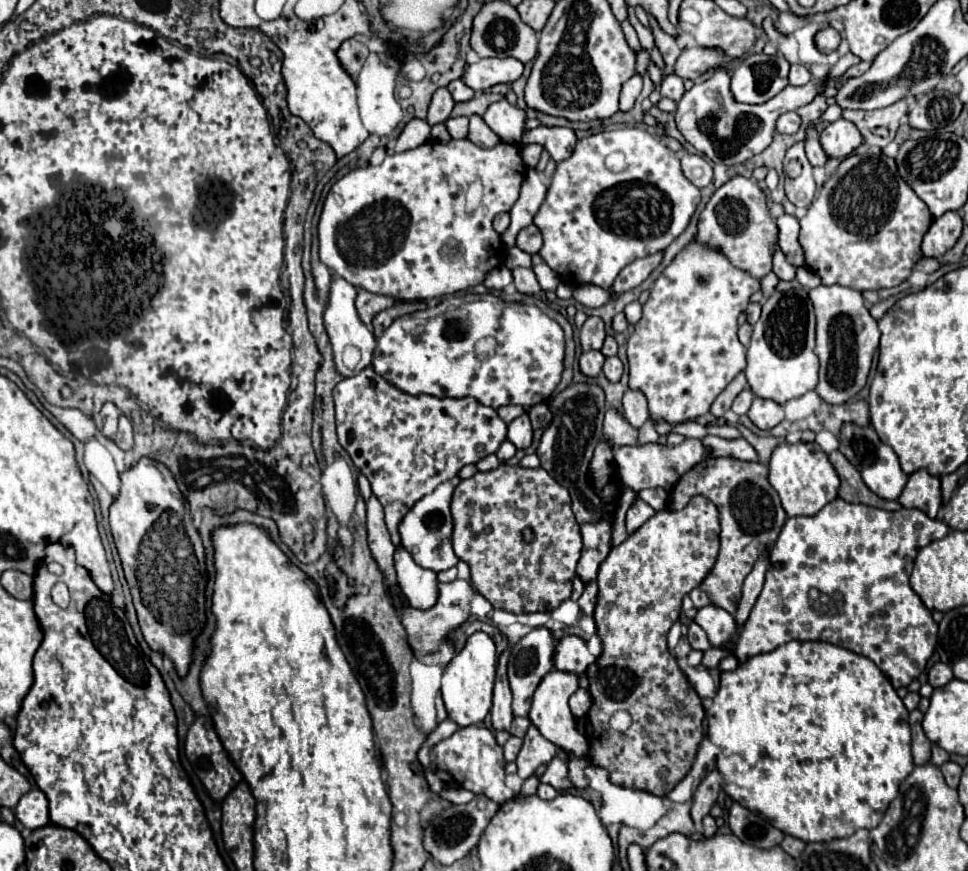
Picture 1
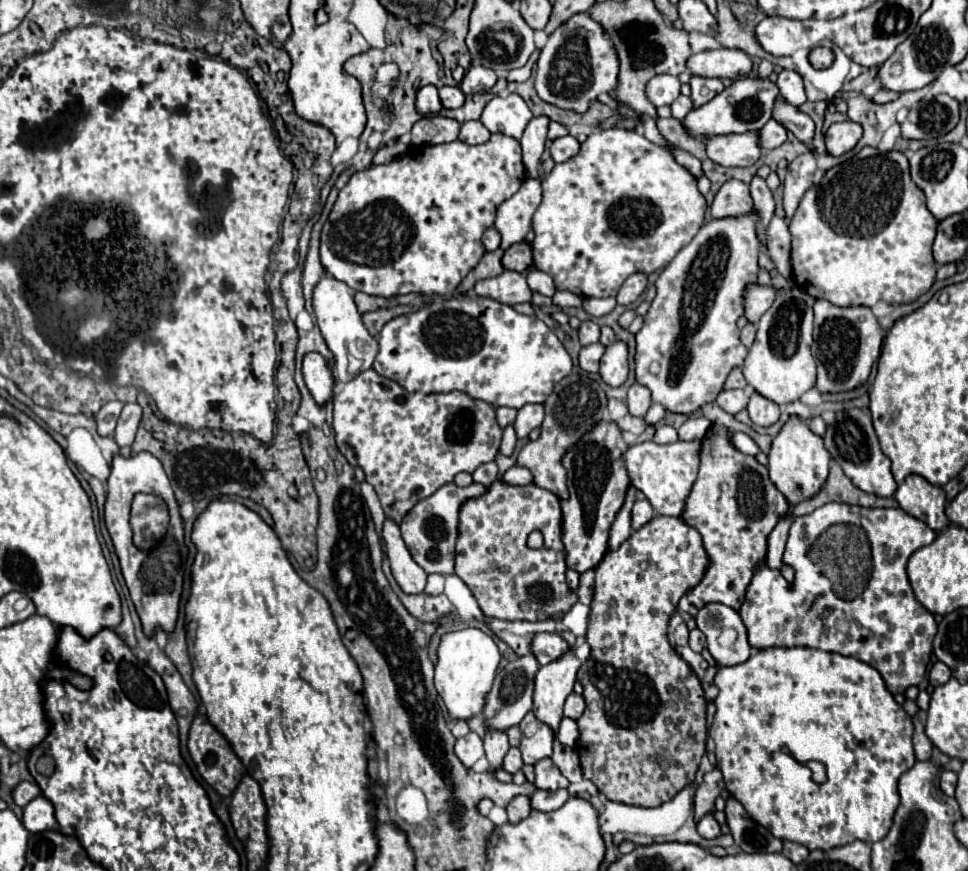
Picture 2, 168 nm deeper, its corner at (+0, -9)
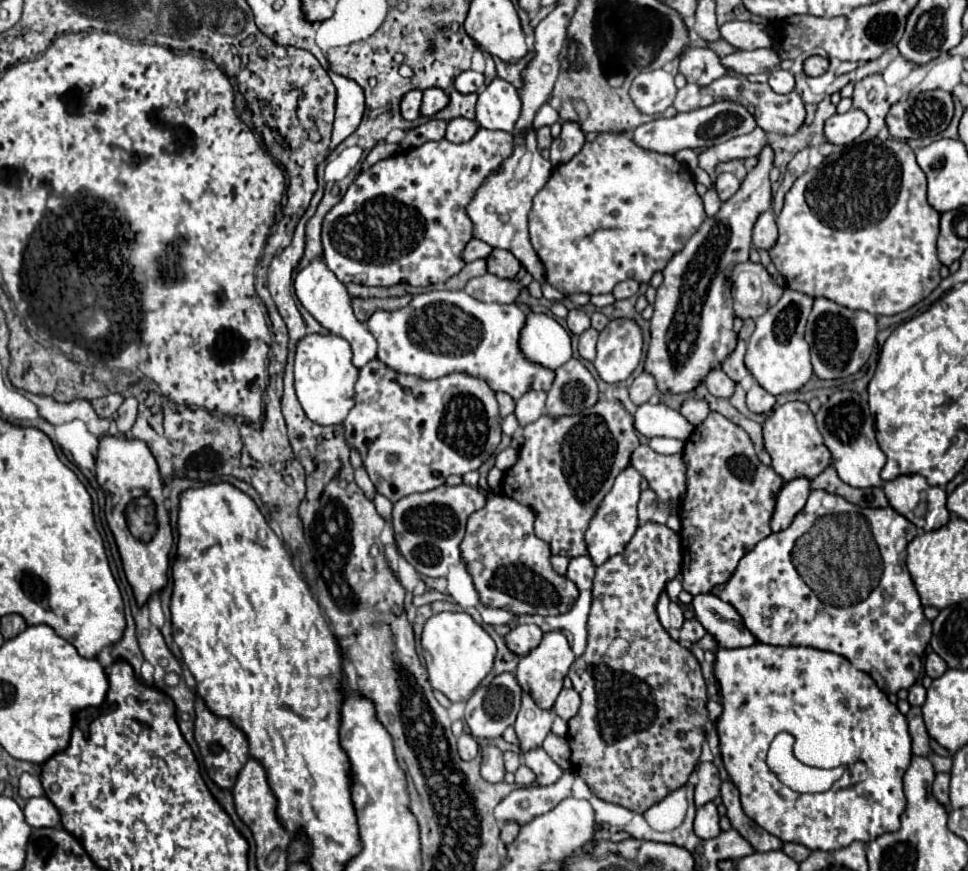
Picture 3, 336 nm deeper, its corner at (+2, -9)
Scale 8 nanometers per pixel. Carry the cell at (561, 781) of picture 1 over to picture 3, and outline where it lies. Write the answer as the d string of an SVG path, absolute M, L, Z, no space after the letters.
M541 747L523 753L523 763L537 775L539 785L553 785L563 775L563 771L553 763L553 759Z

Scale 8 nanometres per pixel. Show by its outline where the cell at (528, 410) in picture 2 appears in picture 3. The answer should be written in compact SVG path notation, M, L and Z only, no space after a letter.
M529 391L525 393L515 407L515 417L519 421L521 427L537 421L543 415L543 407L545 407L545 393L543 391Z

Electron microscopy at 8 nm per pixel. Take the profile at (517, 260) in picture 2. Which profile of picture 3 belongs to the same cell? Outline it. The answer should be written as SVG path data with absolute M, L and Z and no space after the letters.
M495 249L495 251L487 257L487 269L489 269L489 273L493 273L493 275L497 275L497 277L513 279L513 277L519 273L521 263L519 263L519 259L517 259L511 251Z

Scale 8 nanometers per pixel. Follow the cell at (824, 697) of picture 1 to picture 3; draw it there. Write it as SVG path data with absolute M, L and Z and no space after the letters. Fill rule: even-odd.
M755 643L753 647L739 647L739 649L719 649L717 651L717 659L715 659L715 679L721 687L721 705L723 705L723 713L717 719L717 735L719 735L719 751L721 751L721 759L723 765L731 777L731 781L735 783L739 795L741 795L741 805L743 811L759 825L765 827L765 831L769 831L771 835L777 835L781 841L791 841L791 843L801 843L805 847L813 849L821 849L821 851L835 851L841 847L851 845L853 841L863 841L863 843L871 843L873 839L877 839L883 833L889 831L897 831L899 829L899 817L901 811L905 809L905 795L903 795L903 775L911 763L911 735L909 735L909 725L907 725L907 717L887 699L887 695L877 687L877 683L873 681L873 677L857 667L853 667L845 657L831 653L831 651L819 651L813 647L773 647L773 645L763 645L763 643ZM777 733L789 733L795 737L795 745L793 745L793 755L805 763L805 765L815 765L815 767L837 767L837 765L845 765L845 775L833 783L833 787L829 791L823 793L815 793L815 795L807 795L807 793L797 793L793 789L789 789L787 785L783 785L779 781L779 777L769 769L767 765L767 749L773 741L773 737Z

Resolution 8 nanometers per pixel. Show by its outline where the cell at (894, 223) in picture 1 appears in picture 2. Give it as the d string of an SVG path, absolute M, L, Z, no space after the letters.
M863 147L841 165L831 167L821 183L805 191L789 221L789 231L793 237L793 279L799 289L815 299L825 299L839 307L873 307L881 299L899 305L917 301L935 283L937 263L931 255L931 245L937 233L937 219L927 211L923 191L911 183L909 161L901 151L885 153L875 147Z

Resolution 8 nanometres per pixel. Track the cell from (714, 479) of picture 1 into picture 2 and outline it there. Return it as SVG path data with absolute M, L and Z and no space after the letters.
M713 425L701 439L699 455L699 477L681 519L699 531L709 565L703 579L687 593L687 599L699 609L707 603L723 603L739 611L753 569L767 555L767 537L777 521L789 513L789 503L771 483L767 467L735 449L729 427Z

